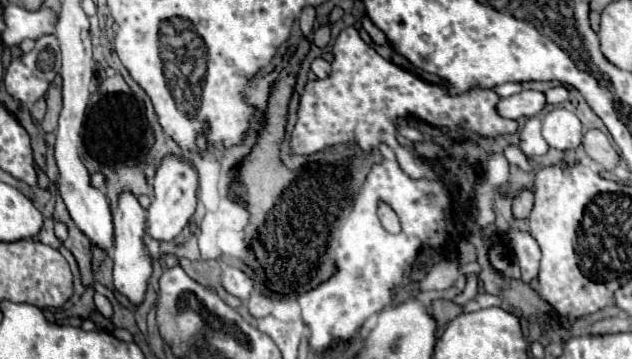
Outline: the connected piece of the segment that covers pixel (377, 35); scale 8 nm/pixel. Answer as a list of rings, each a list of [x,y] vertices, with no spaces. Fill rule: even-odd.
[[[363,17],[363,29],[369,33],[369,37],[373,39],[373,43],[377,43],[377,45],[385,45],[385,43],[387,43],[387,37],[383,35],[383,31],[377,29],[377,27],[371,23],[369,17]]]

